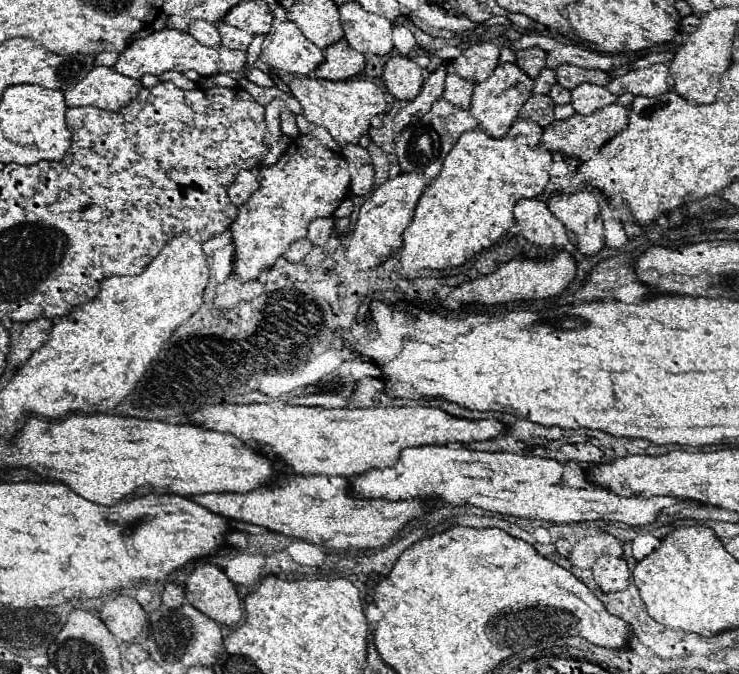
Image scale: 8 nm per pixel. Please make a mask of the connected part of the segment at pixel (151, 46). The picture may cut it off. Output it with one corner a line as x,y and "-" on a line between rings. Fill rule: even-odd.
155,30
153,34
135,40
119,58
117,72
129,76
129,78
141,78
145,74
153,74
159,76
165,70
195,70
201,76
209,76
209,74
217,74
221,72
219,68
219,50
211,48
211,46
203,46
199,44
189,32
185,30

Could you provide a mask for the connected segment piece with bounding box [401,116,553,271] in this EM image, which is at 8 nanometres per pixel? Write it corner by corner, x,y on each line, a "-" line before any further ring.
519,116
509,132
501,138
491,136
485,128
467,130
461,134
457,144
445,156
443,170
439,178
423,192
413,220
405,228
405,246
401,262
407,268
444,270
464,264
479,252
490,248
511,226
513,226
513,206
519,198
535,198
549,184
549,168
553,164
551,150
541,142
543,128
533,120
523,120

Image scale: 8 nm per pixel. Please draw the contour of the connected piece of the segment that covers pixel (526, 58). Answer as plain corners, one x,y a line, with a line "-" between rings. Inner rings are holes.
525,48
525,50
517,50
517,64
519,68
529,74
531,78
537,78
541,68
545,66
545,58
547,52
543,48

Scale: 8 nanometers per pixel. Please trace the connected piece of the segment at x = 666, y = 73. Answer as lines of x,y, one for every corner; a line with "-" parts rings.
653,64
643,70
631,70
625,76
615,78
609,84
609,90
615,94
621,94
623,90
635,94
635,96
659,96
675,86
675,76
671,76
671,70
667,64

